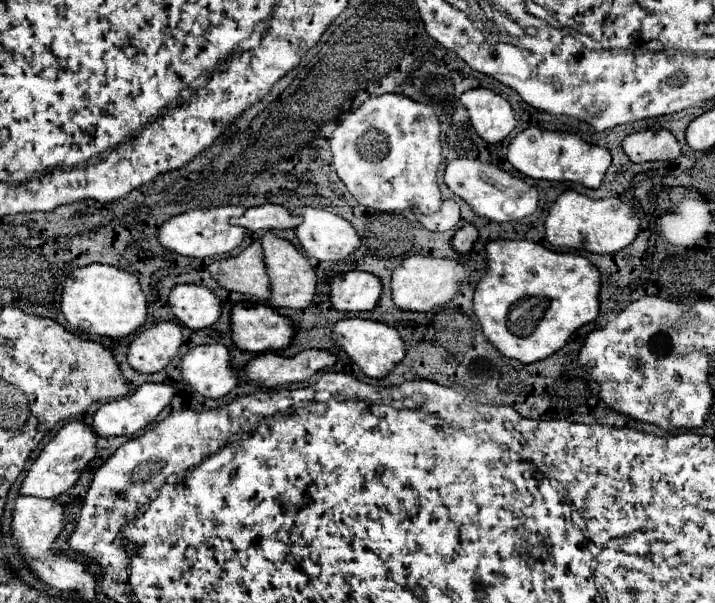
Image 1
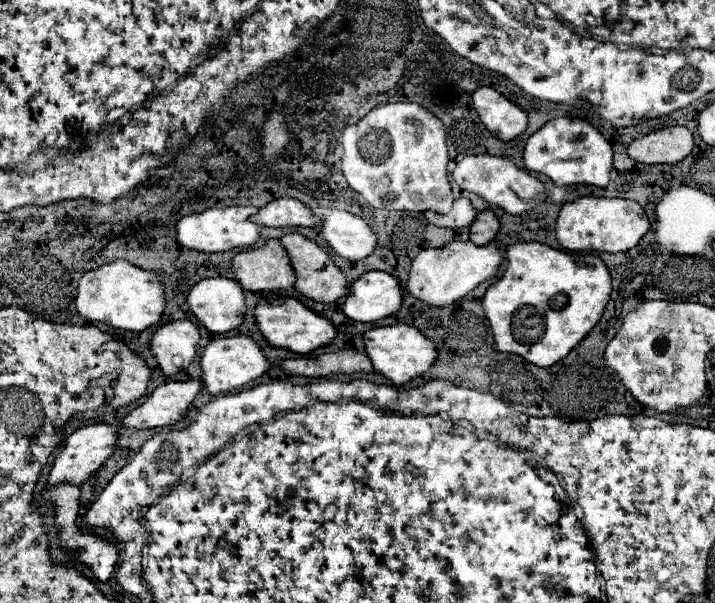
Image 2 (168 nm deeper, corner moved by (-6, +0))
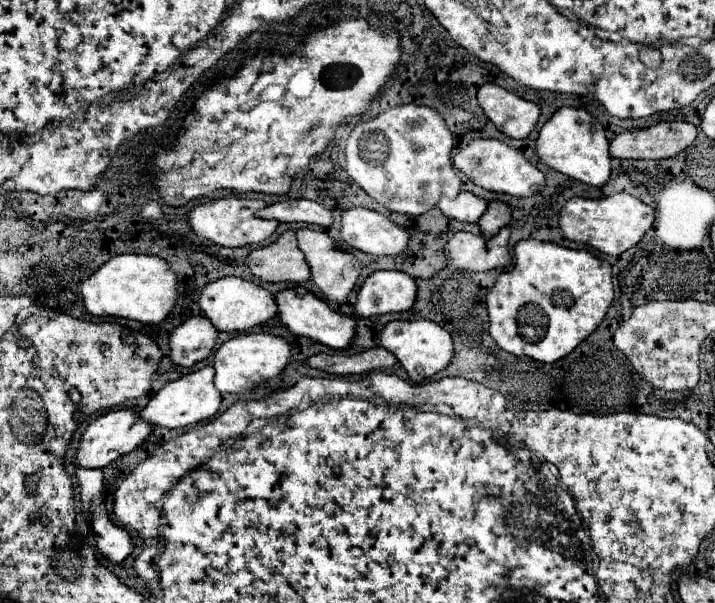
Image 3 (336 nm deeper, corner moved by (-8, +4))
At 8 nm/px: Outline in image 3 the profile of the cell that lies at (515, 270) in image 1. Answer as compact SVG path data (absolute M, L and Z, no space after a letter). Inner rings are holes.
M520 240L514 246L514 268L500 274L494 288L486 298L490 316L490 336L496 344L516 356L530 356L538 362L554 364L568 356L584 338L588 338L604 320L608 306L614 298L612 290L612 268L608 262L600 262L588 250L564 248L552 242Z

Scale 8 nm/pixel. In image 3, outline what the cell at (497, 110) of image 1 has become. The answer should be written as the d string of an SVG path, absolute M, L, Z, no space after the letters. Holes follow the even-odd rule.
M484 84L478 92L478 104L508 138L526 138L540 116L536 104L518 98L498 84Z

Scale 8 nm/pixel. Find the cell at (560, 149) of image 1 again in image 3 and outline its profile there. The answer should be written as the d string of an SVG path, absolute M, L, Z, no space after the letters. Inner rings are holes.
M560 108L542 128L536 140L536 156L556 172L590 186L604 186L610 176L608 140L600 122L582 108Z

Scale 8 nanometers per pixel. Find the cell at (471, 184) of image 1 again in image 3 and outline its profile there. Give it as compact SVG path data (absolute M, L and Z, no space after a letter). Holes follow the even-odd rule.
M472 140L462 152L456 154L454 168L466 174L480 188L510 194L516 198L534 196L546 186L546 176L534 164L530 164L516 148L510 148L500 140Z

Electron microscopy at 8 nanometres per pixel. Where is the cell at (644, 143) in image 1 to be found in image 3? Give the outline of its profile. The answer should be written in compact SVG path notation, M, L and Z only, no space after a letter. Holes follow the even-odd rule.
M660 122L644 130L618 134L610 142L614 158L672 158L696 140L698 128L688 122Z

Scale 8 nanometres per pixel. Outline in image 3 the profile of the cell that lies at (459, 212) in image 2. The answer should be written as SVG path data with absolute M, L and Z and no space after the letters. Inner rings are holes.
M460 192L454 200L442 198L438 202L438 208L444 216L462 222L478 222L480 216L486 212L486 206L486 200L474 196L472 192Z

